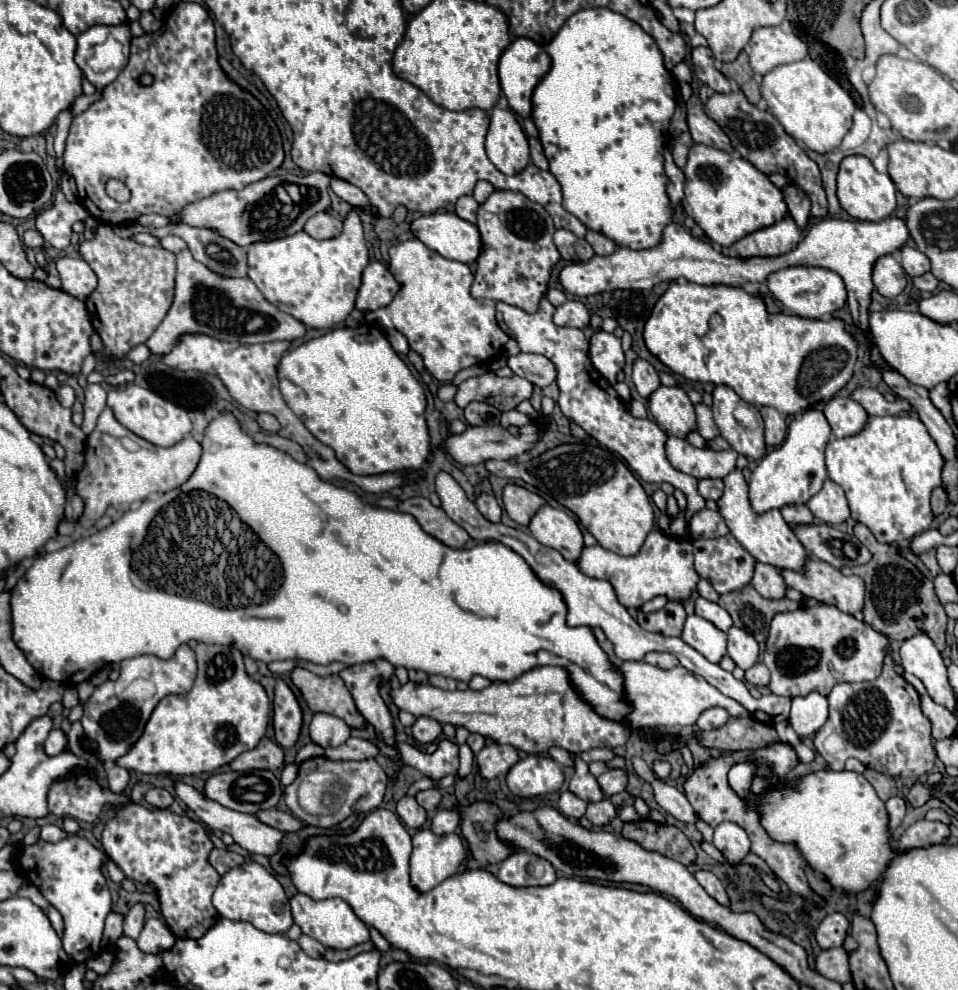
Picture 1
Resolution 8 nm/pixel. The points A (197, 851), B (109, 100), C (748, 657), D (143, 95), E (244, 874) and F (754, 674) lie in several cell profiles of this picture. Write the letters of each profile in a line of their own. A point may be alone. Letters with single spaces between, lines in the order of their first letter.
A
B D
C
E
F

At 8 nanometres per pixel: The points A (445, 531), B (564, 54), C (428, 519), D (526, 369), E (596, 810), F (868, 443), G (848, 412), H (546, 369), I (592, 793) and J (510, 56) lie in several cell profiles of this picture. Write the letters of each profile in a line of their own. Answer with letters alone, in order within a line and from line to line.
A C
B
D H
E
F
G
I
J

